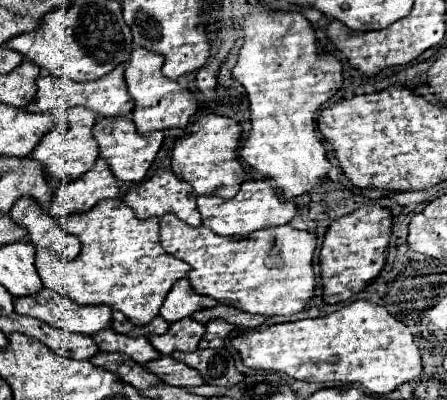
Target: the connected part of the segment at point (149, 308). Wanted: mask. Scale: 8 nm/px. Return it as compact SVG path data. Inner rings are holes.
M121 198L101 200L87 214L59 220L59 226L63 230L67 230L69 234L75 234L81 240L81 254L75 260L58 260L58 256L53 253L38 249L35 256L35 266L37 266L37 272L43 280L43 286L55 290L57 294L71 298L73 302L79 302L79 304L107 304L107 306L123 312L135 326L143 326L151 318L155 318L159 314L159 308L161 308L167 292L171 290L171 286L177 280L185 278L191 270L191 266L187 262L167 254L161 248L159 218L139 220L135 216L135 212Z

